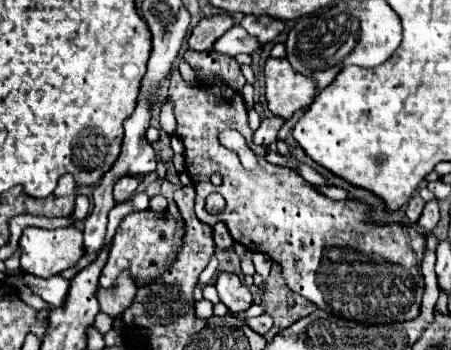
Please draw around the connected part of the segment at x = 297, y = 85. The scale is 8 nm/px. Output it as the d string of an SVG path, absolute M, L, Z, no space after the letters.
M268 59L264 67L266 75L266 101L268 109L290 119L298 109L306 109L316 97L316 81L302 73L296 73L286 59Z

